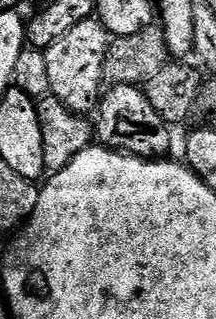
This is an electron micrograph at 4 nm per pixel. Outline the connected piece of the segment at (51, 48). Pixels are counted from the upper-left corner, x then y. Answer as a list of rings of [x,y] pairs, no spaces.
[[[92,17],[81,21],[81,25],[73,25],[73,29],[69,29],[61,41],[53,41],[53,45],[49,45],[43,52],[45,65],[49,68],[51,94],[56,95],[69,110],[91,113],[98,108],[105,87],[105,57],[112,42],[113,36],[107,32],[105,25]]]

